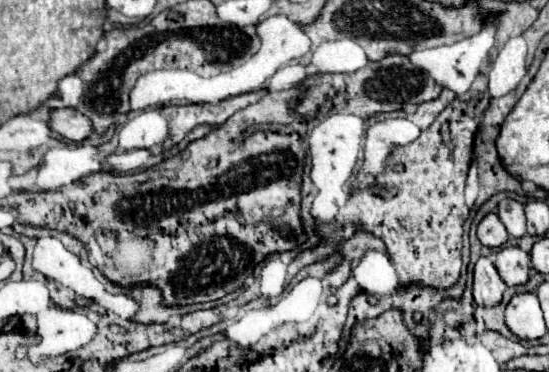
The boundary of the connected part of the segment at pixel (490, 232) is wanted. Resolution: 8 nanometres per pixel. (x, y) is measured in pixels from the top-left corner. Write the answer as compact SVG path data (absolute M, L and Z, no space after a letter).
M489 212L477 226L477 236L479 242L483 246L489 248L497 248L503 246L507 242L507 228L503 226L503 222L499 220L499 216L495 212Z

